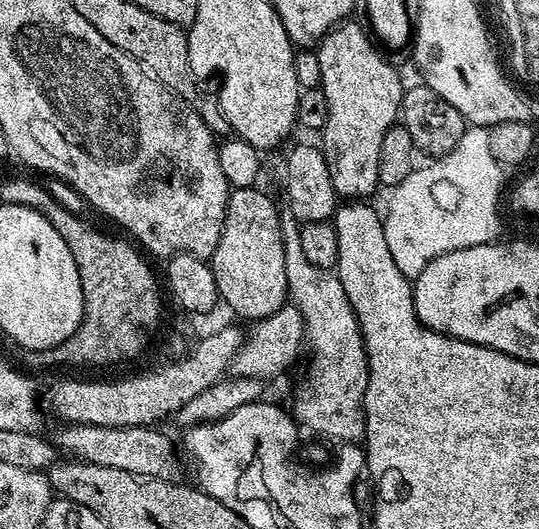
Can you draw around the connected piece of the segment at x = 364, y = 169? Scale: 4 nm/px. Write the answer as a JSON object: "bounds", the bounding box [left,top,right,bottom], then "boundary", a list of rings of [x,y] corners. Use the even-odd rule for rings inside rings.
{"bounds":[315,20,406,200],"boundary":[[[346,20],[334,26],[315,46],[321,72],[319,88],[327,96],[327,124],[319,131],[319,145],[331,172],[331,184],[337,195],[345,200],[365,200],[373,189],[378,189],[379,147],[383,145],[383,136],[387,136],[389,129],[398,121],[401,98],[406,92],[396,68],[384,58],[385,54],[379,49],[378,43],[362,26],[356,26],[353,20]]]}

